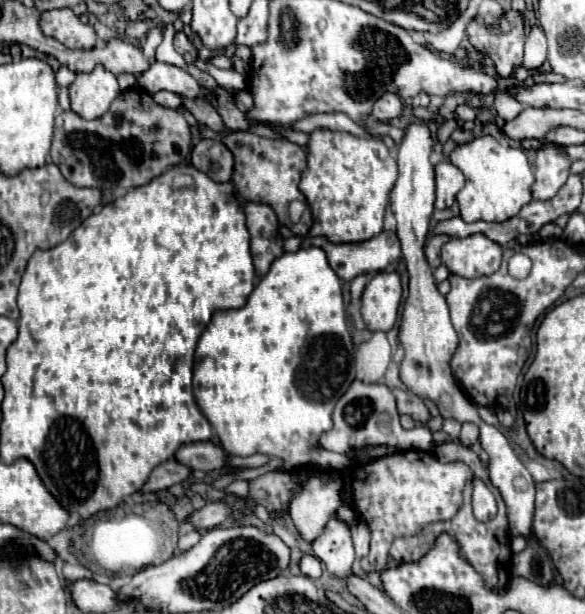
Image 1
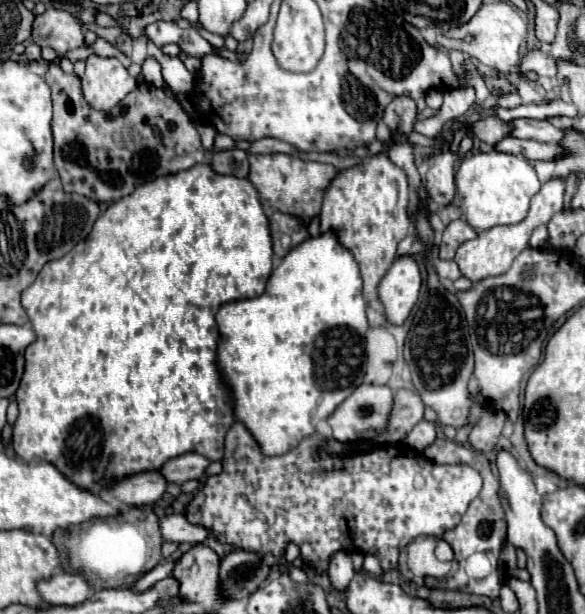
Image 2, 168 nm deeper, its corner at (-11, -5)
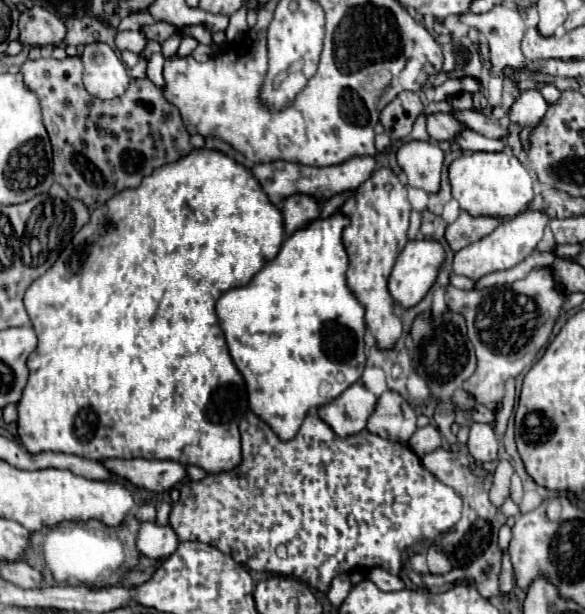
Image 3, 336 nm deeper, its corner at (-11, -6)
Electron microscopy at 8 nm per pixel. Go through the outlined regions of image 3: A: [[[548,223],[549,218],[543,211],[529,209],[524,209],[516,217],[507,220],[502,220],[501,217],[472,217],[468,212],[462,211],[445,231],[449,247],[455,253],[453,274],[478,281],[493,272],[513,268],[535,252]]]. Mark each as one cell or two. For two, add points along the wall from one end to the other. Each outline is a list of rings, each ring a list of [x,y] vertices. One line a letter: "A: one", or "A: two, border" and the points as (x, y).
A: two, border (502, 220), (491, 232), (476, 241), (468, 243), (455, 253)

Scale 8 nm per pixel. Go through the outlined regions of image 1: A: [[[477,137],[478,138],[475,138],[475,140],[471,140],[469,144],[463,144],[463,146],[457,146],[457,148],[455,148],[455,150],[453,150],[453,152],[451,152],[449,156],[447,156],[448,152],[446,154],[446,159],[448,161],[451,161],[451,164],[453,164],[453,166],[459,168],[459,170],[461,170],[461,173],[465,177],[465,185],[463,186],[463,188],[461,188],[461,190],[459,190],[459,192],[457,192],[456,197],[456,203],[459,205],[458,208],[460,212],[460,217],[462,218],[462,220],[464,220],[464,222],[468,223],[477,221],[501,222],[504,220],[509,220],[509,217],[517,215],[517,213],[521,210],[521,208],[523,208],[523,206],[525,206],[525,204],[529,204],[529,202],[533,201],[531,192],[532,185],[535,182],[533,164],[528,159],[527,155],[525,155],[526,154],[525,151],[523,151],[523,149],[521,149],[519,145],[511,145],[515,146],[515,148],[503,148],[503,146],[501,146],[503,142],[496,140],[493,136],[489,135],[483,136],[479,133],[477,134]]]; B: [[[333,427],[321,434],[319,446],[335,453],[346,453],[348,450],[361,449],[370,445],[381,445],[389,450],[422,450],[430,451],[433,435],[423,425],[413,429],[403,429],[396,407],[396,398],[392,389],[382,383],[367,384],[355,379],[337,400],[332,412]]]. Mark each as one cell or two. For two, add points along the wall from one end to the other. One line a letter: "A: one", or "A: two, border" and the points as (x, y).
A: one
B: one

